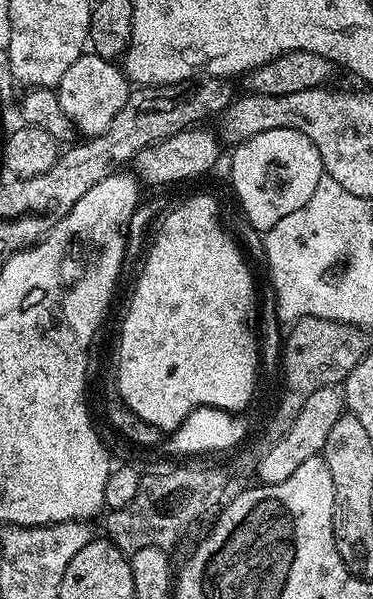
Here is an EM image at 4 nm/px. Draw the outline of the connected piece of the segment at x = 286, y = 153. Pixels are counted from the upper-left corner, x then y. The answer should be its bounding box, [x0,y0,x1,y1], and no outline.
[230,128,324,232]

